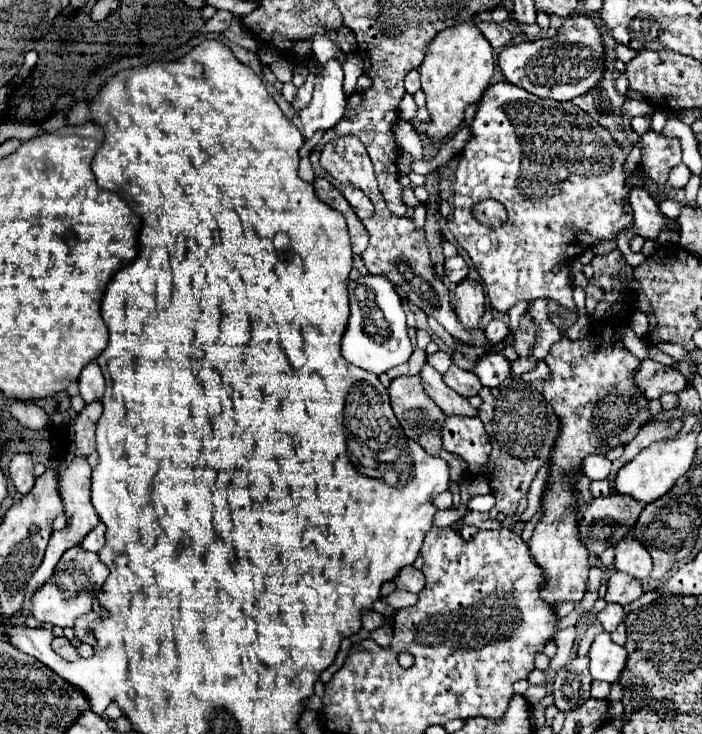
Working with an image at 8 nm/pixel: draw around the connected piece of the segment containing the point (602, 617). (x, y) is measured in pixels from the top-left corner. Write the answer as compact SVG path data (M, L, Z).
M607 603L607 607L597 615L597 619L601 621L601 625L607 633L615 631L615 627L623 621L623 617L625 617L623 605L619 605L619 603Z

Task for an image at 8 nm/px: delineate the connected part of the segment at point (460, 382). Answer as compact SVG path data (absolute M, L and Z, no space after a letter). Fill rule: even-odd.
M455 363L449 367L449 371L443 375L443 381L461 397L471 397L477 395L481 389L481 381L479 377L475 377L475 373L457 367Z

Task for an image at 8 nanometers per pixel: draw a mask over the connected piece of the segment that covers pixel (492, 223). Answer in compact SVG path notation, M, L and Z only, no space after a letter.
M485 199L485 201L479 201L475 207L473 207L473 215L475 219L487 227L487 229L499 229L503 223L505 223L505 217L507 217L507 209L495 201L495 199Z

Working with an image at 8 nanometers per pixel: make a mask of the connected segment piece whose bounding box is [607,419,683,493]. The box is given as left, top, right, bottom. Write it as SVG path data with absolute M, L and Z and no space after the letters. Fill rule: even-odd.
M669 419L669 421L653 421L653 423L647 423L639 429L639 433L635 435L635 439L625 447L625 453L613 461L613 467L611 467L611 473L607 477L609 485L611 485L611 493L617 493L615 491L615 475L617 471L627 463L631 461L639 451L643 451L645 447L649 447L651 443L655 441L661 441L661 439L671 439L675 437L683 427L683 421L681 419Z

